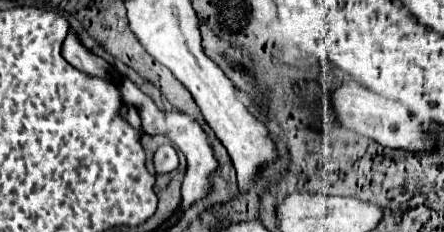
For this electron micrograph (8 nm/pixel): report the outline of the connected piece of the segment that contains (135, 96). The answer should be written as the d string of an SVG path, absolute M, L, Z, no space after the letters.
M123 79L121 81L121 91L123 91L123 101L125 103L137 103L141 105L141 127L147 127L147 133L149 135L169 135L171 141L175 141L175 145L187 155L187 175L183 179L183 201L185 201L185 209L191 207L193 203L205 199L209 193L211 193L211 175L215 173L217 169L217 159L211 151L211 145L209 145L209 139L207 139L207 133L203 131L203 127L199 125L197 119L193 119L191 115L187 113L177 113L177 111L171 111L171 113L165 113L165 111L159 111L155 107L155 103L141 93L141 89L129 81L129 79Z

